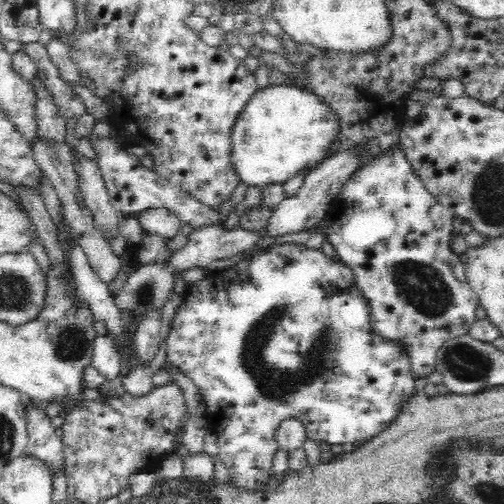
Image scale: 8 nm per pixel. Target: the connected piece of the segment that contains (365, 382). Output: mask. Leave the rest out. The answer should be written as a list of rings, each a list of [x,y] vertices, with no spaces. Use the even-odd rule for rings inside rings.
[[[276,243],[271,248],[254,248],[252,253],[253,256],[250,259],[241,260],[227,269],[202,276],[201,281],[186,287],[183,301],[175,312],[171,330],[165,338],[165,346],[167,346],[165,364],[170,362],[173,366],[177,366],[179,371],[196,385],[204,403],[207,430],[216,435],[219,448],[217,455],[230,472],[232,477],[230,484],[239,490],[249,492],[262,488],[262,485],[268,484],[272,478],[273,458],[278,449],[275,432],[284,418],[288,416],[299,418],[305,426],[307,438],[323,446],[327,447],[331,444],[359,446],[386,430],[394,416],[398,414],[402,402],[416,393],[415,380],[408,371],[410,363],[408,363],[408,357],[402,353],[402,347],[396,341],[378,337],[378,334],[372,336],[368,305],[362,293],[355,288],[354,275],[346,264],[341,261],[334,262],[322,250],[308,248],[305,244]]]

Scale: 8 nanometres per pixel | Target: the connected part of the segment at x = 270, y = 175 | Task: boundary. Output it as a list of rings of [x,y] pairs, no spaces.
[[[294,84],[270,85],[259,88],[239,114],[232,128],[232,158],[242,183],[264,187],[284,184],[298,173],[310,172],[329,156],[331,146],[340,139],[340,117],[317,94]]]

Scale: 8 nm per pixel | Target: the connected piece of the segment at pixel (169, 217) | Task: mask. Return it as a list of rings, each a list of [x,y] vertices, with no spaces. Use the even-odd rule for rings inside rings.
[[[164,207],[143,210],[135,217],[146,233],[158,235],[165,241],[172,240],[183,226],[183,222]]]

